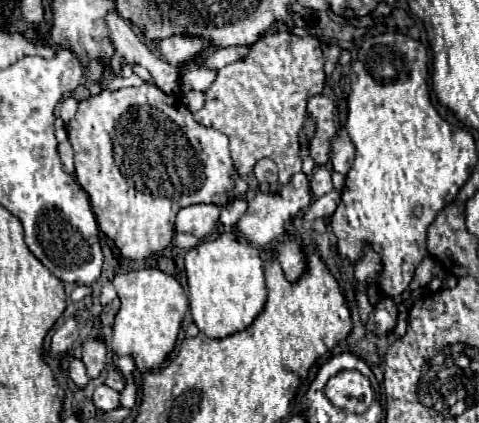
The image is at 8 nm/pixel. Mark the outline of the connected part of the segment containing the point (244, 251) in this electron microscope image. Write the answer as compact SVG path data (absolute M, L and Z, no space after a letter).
M224 233L190 249L186 253L186 277L192 319L210 339L224 339L250 327L268 299L260 251L234 233Z

